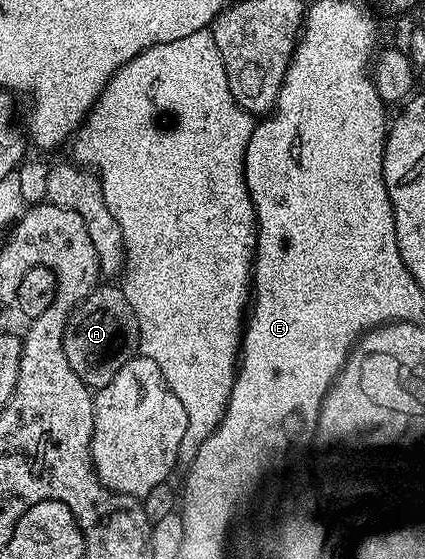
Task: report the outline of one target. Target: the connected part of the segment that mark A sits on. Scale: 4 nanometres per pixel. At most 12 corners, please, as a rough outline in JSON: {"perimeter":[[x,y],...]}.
{"perimeter":[[129,301],[71,310],[73,373],[98,389],[139,351]]}

